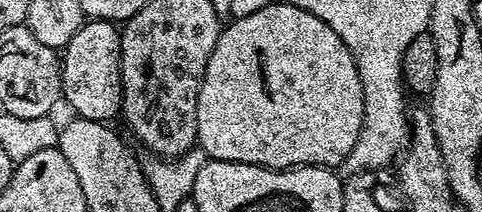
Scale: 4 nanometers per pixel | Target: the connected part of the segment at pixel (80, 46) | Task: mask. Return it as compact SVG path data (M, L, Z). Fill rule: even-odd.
M89 19L70 38L62 50L62 100L82 120L112 122L122 112L122 74L120 73L121 29L113 21Z

